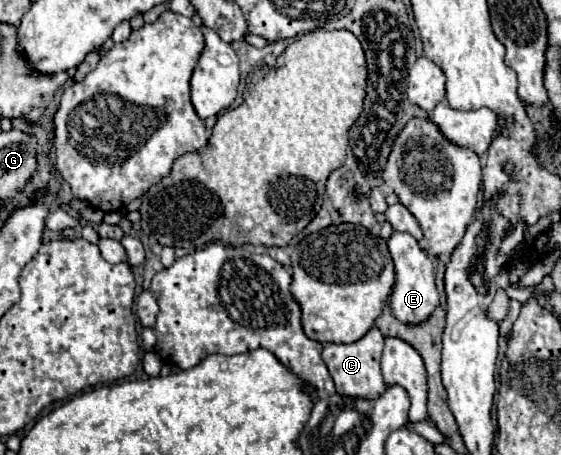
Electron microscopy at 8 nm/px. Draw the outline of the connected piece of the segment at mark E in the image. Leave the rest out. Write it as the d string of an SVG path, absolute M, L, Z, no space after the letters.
M394 232L386 244L392 254L394 268L396 268L396 284L392 288L392 312L398 320L402 320L406 324L420 324L438 306L438 290L434 284L434 266L428 260L426 252L418 246L416 238L410 236L408 232Z

